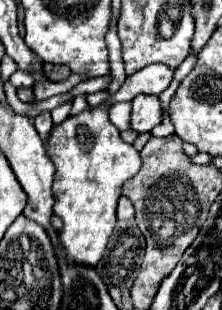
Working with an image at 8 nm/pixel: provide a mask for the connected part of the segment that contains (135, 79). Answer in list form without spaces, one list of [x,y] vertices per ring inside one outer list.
[[[149,64],[147,68],[127,76],[121,88],[111,96],[111,100],[129,102],[137,94],[161,94],[163,90],[169,88],[173,76],[175,76],[175,70],[167,68],[167,64]]]

